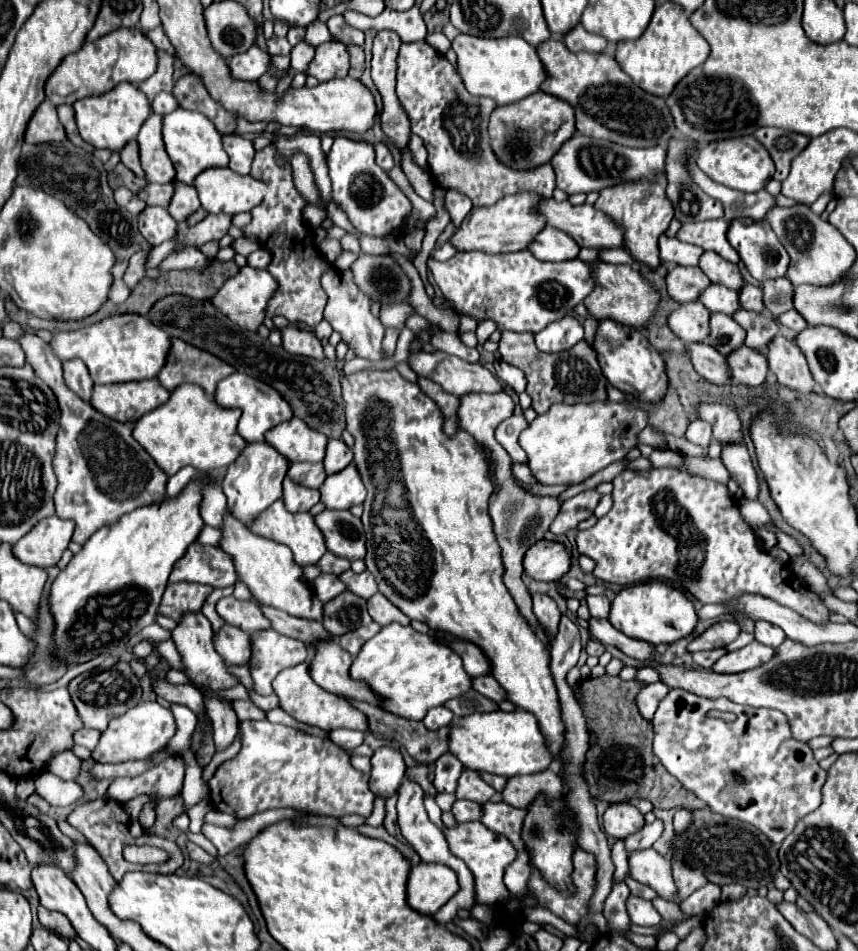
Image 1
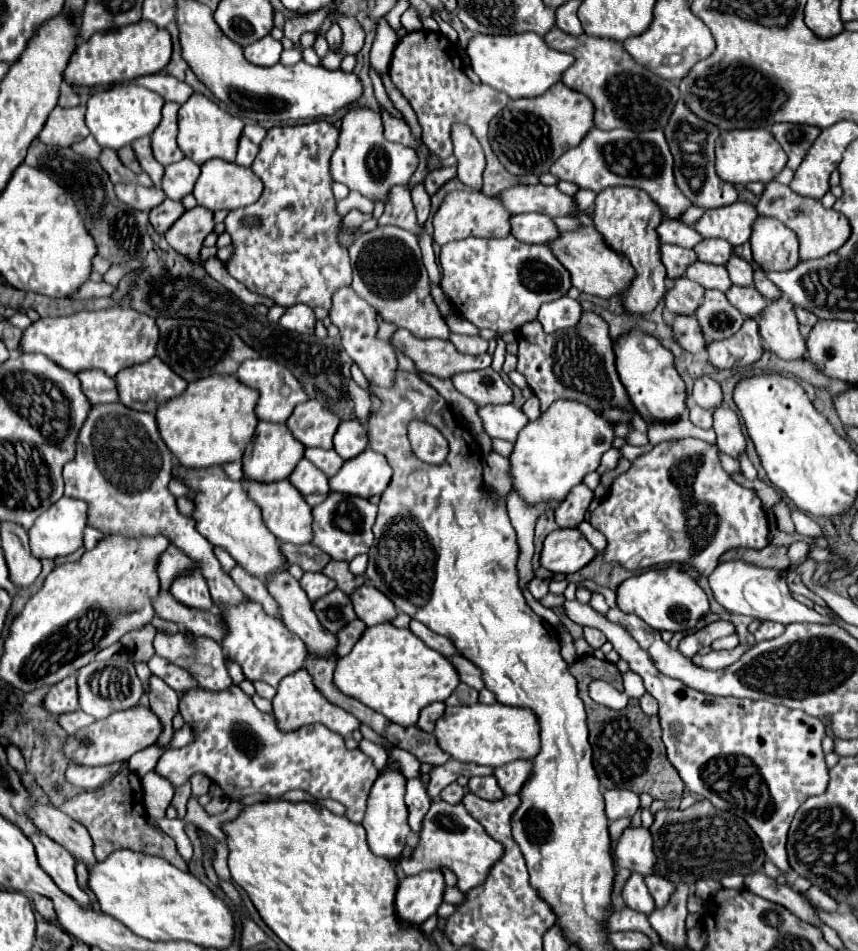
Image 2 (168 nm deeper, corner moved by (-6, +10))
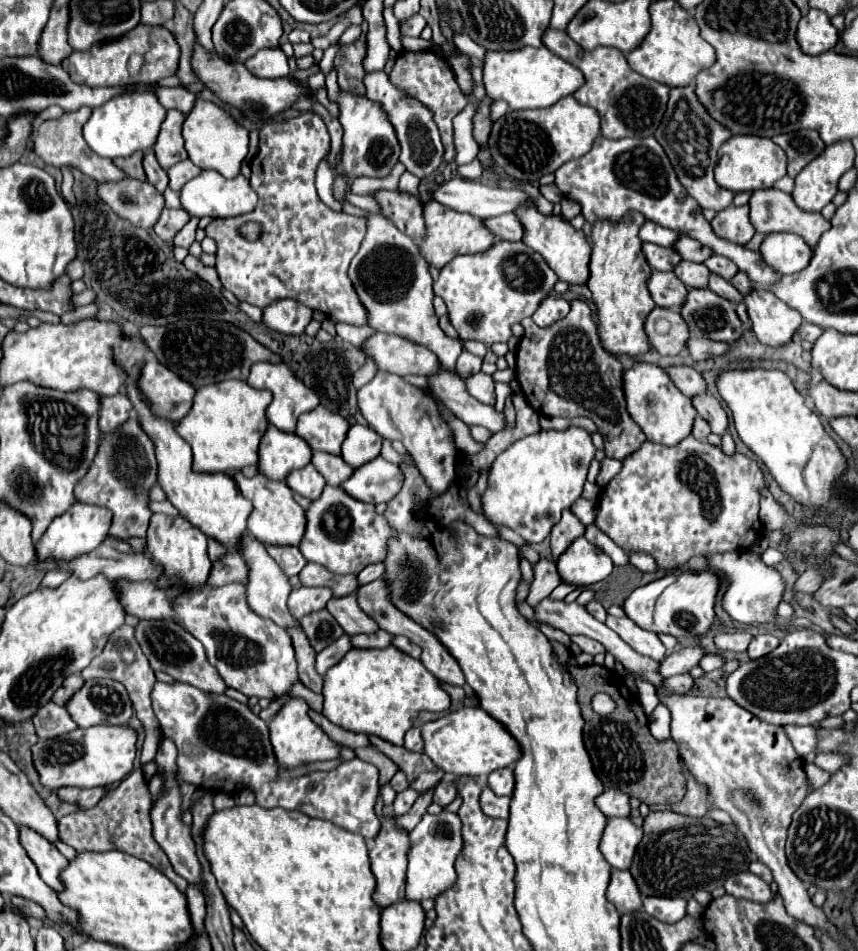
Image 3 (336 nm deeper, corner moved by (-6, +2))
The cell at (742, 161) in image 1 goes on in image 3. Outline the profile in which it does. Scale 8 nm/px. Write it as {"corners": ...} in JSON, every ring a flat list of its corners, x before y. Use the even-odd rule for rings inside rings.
{"corners":[[732,136,718,150,718,164,714,168,716,182,732,192,754,192,772,188,776,180,786,176,786,154,768,138,760,136]]}

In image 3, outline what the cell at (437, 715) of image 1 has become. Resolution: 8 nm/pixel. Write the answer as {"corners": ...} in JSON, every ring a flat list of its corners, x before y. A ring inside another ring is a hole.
{"corners":[[410,728,410,730,406,732,404,746,406,746,408,750,414,750,414,752,422,752,422,750,424,750,424,740,422,740,422,734,420,734,420,728]]}

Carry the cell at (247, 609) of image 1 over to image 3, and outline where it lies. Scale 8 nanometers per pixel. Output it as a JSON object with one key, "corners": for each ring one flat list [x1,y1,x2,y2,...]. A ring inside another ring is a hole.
{"corners":[[128,418,114,432,102,432,96,458,86,476,76,484,76,500,108,508,112,516,110,536,116,538,146,538,152,518,150,490,158,480,158,460,154,442,144,432,138,418]]}

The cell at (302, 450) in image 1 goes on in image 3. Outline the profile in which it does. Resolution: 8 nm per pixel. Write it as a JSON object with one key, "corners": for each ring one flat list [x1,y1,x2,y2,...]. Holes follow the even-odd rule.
{"corners":[[318,406,298,418,296,434,304,438,312,450,340,454,340,446,348,428,348,422,340,414,328,412,324,406]]}

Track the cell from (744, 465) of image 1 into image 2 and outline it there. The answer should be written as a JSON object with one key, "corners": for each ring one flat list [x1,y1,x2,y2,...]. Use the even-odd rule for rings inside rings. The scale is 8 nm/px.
{"corners":[[718,406,714,412,714,430,718,436,718,448,734,458,746,450,746,440,738,422,738,416,734,410]]}

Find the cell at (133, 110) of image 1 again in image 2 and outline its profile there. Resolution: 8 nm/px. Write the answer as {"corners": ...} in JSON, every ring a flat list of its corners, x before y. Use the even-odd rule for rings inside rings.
{"corners":[[120,84,106,92,92,94,88,98,86,126,90,128,90,134,96,138,96,142,102,148,120,150,122,146,132,144,142,136,150,136,156,130,160,122,162,106,164,106,164,100,160,94,136,84]]}

